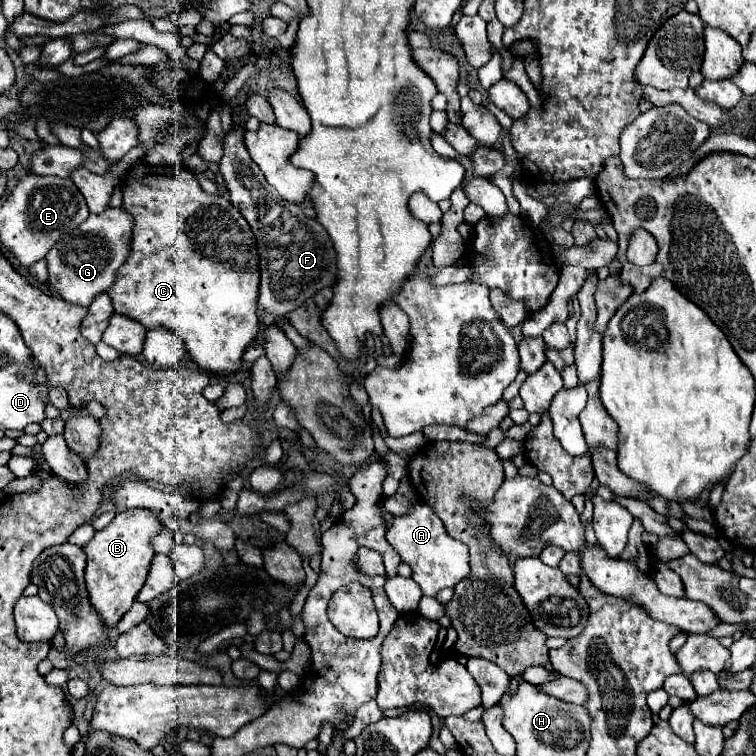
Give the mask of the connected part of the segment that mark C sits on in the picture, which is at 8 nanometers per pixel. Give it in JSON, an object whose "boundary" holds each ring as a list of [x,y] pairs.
{"boundary":[[[135,165],[129,169],[127,177],[125,177],[125,185],[123,185],[125,193],[123,195],[123,203],[121,209],[127,211],[133,217],[133,239],[131,239],[131,251],[129,257],[125,259],[123,267],[119,267],[117,271],[117,279],[113,283],[113,287],[107,291],[107,295],[113,301],[113,309],[119,315],[131,317],[135,321],[139,321],[145,329],[169,329],[175,331],[183,343],[185,349],[191,357],[191,361],[195,361],[201,369],[205,371],[213,371],[213,373],[233,373],[239,363],[241,363],[241,355],[245,351],[245,347],[255,339],[257,335],[257,325],[259,325],[259,317],[257,317],[257,287],[259,287],[259,255],[257,255],[257,245],[255,245],[255,237],[251,233],[249,223],[243,219],[243,215],[225,199],[225,197],[217,197],[217,195],[209,195],[201,189],[199,181],[195,179],[195,175],[185,169],[185,167],[151,167],[151,165]]]}

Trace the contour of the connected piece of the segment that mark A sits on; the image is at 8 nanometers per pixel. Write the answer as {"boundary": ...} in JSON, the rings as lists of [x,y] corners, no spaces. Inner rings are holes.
{"boundary":[[[419,501],[407,515],[393,519],[391,529],[387,531],[387,541],[399,553],[401,561],[411,567],[411,579],[427,597],[437,597],[445,587],[453,589],[469,575],[469,549],[447,535],[441,519],[423,501]]]}

